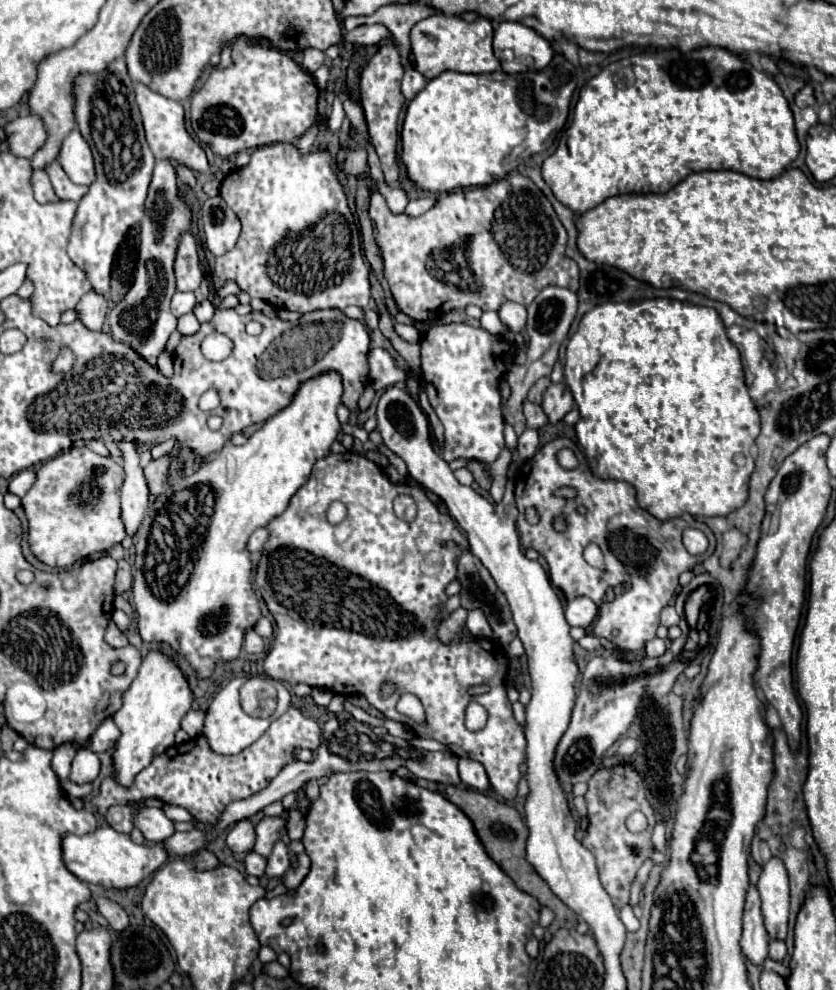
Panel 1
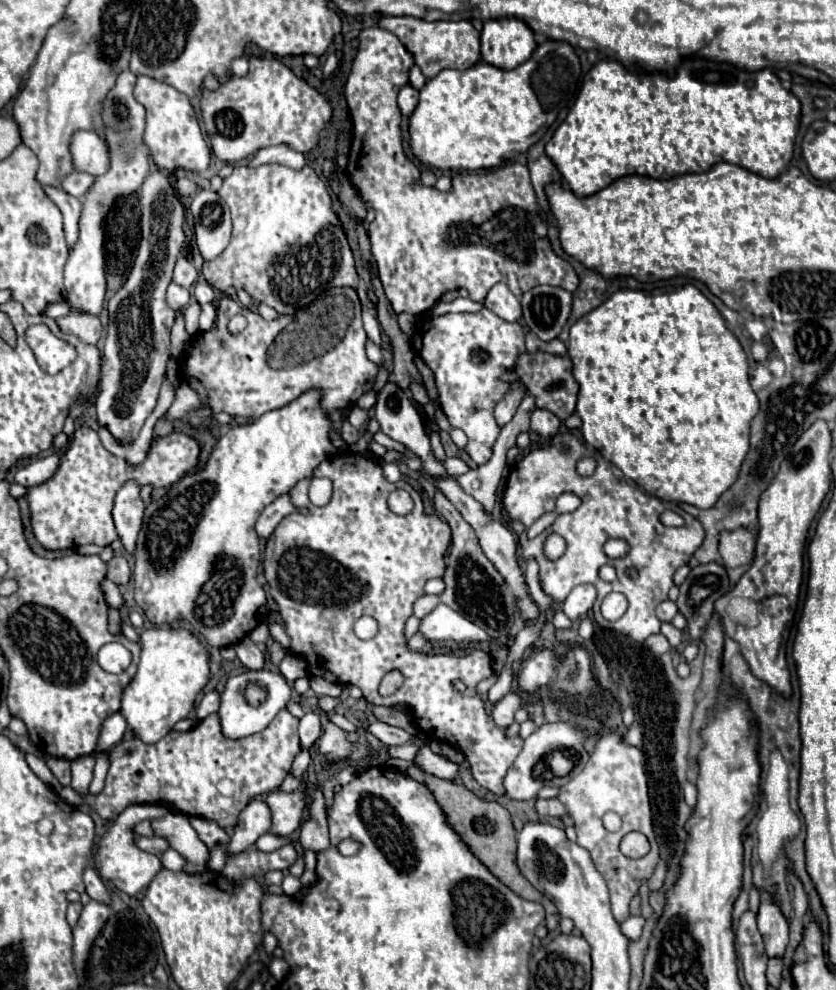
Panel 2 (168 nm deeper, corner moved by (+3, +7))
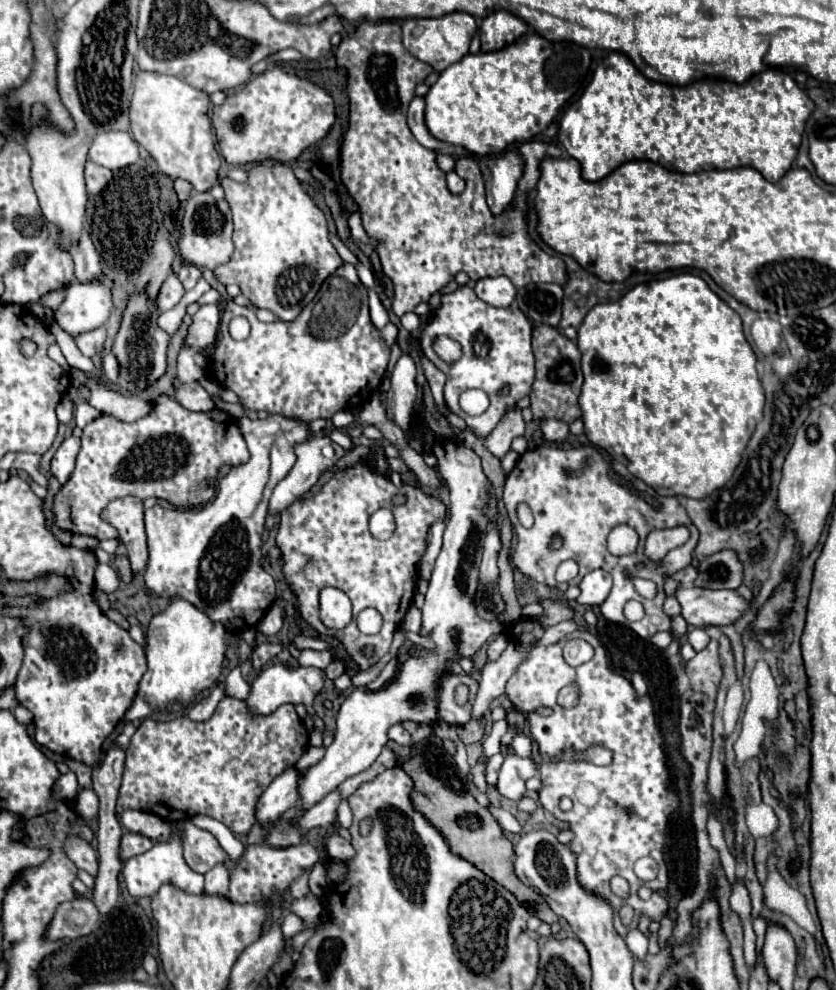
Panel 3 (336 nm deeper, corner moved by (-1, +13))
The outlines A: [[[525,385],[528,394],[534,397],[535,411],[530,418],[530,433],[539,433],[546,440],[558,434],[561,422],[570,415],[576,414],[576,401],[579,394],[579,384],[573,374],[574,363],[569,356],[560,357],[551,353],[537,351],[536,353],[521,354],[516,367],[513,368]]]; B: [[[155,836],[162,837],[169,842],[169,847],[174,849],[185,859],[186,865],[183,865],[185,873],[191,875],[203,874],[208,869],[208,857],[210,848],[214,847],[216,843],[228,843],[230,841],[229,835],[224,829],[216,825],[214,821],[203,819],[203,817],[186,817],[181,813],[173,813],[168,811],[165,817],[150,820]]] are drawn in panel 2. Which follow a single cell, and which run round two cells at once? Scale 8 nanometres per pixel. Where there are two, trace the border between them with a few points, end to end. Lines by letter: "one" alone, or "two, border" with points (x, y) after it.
A: two, border (535, 408), (550, 410), (561, 421)
B: two, border (190, 818), (190, 825), (200, 840), (210, 847)

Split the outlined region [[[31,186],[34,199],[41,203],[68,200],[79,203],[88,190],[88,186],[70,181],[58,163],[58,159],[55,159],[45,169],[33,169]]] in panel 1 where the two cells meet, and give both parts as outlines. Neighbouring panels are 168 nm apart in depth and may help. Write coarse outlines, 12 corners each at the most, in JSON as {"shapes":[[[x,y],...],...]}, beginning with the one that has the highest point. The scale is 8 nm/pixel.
{"shapes":[[[58,163],[45,167],[59,201],[79,203],[88,186],[74,184]],[[45,169],[32,170],[37,202],[59,201]]]}

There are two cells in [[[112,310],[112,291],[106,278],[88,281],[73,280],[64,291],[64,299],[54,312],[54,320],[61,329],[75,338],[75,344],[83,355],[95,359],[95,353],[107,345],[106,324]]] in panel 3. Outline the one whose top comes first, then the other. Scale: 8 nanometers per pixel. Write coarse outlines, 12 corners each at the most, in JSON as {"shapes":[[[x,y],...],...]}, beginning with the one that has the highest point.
{"shapes":[[[106,278],[73,280],[54,320],[74,338],[106,326]],[[106,326],[76,335],[75,344],[83,355],[95,353],[107,345]]]}

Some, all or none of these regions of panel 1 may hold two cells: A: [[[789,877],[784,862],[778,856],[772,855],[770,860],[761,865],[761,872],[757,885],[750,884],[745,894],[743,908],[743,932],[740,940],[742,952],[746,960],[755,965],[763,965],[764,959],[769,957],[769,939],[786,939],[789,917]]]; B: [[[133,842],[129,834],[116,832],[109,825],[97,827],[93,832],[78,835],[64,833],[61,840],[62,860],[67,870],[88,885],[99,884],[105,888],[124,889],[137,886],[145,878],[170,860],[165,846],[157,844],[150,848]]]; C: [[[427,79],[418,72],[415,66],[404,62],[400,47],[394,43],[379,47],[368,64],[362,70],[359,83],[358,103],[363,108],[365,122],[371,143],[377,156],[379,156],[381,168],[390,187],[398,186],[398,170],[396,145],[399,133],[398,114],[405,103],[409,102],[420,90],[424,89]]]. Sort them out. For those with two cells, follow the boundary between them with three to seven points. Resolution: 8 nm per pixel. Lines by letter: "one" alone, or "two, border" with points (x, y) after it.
A: two, border (757, 885), (756, 888), (761, 899), (762, 922), (769, 938)
B: one
C: two, border (404, 62), (402, 65), (404, 71), (401, 77), (400, 89), (408, 101)

